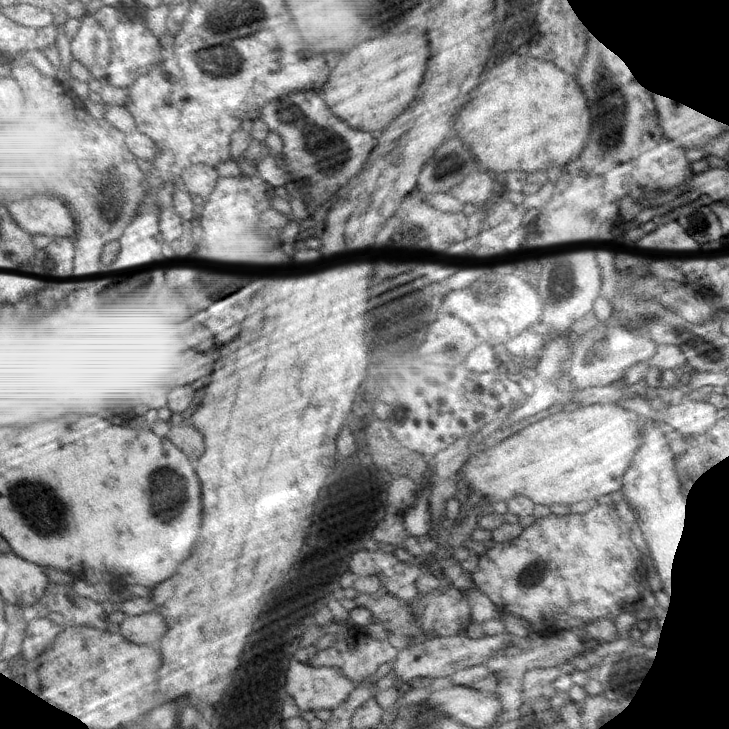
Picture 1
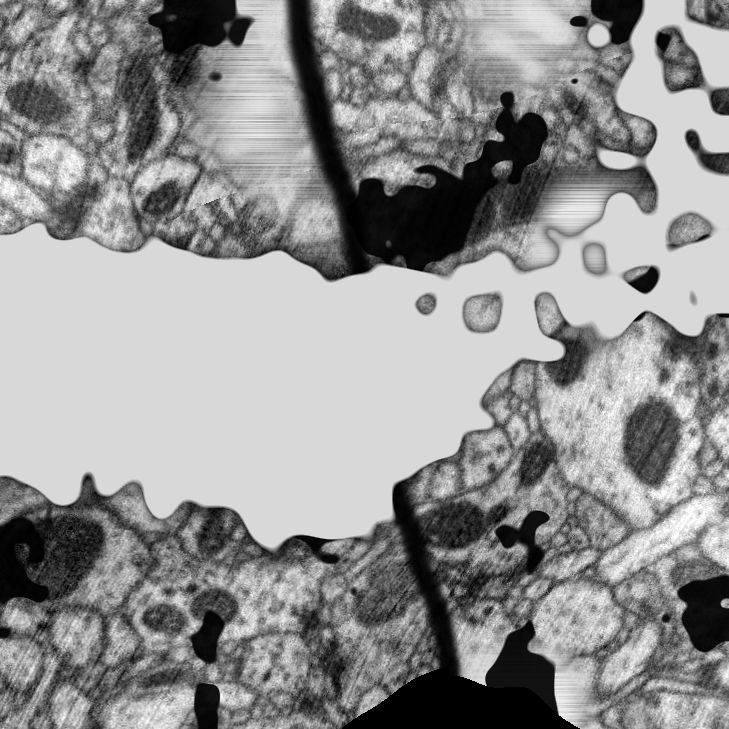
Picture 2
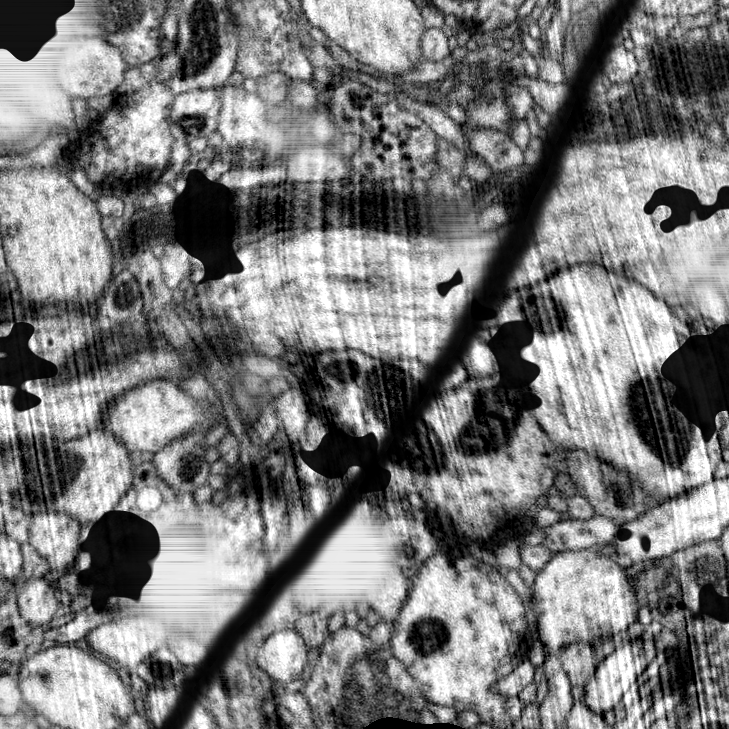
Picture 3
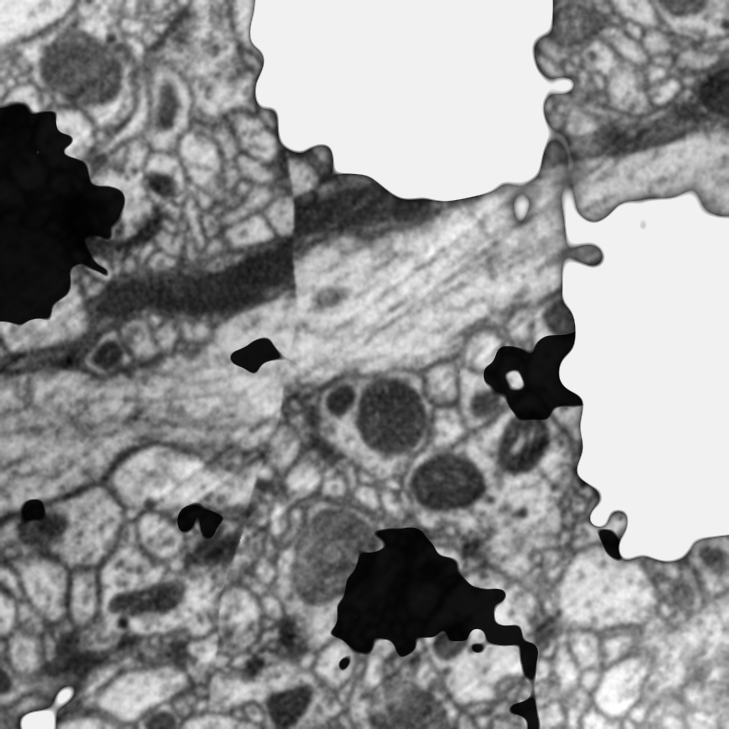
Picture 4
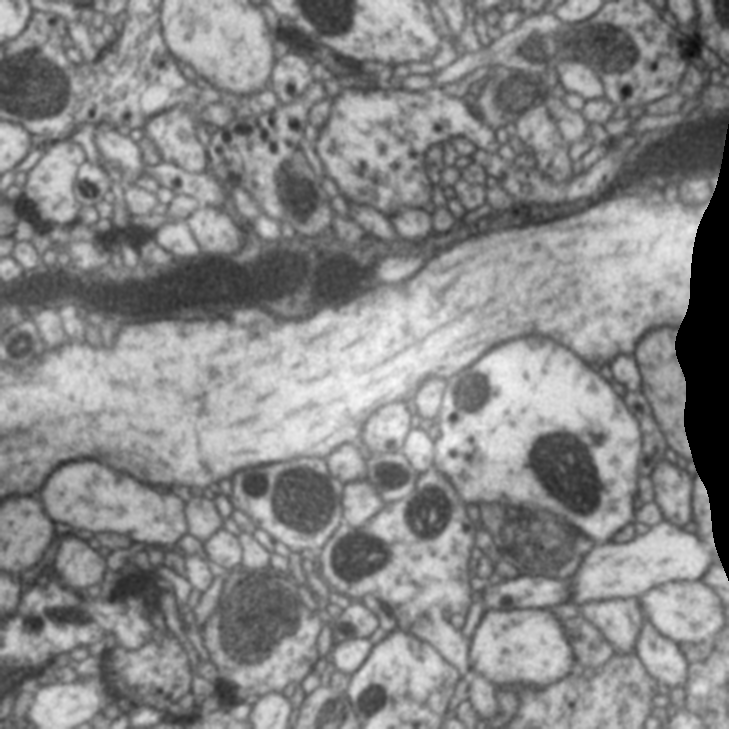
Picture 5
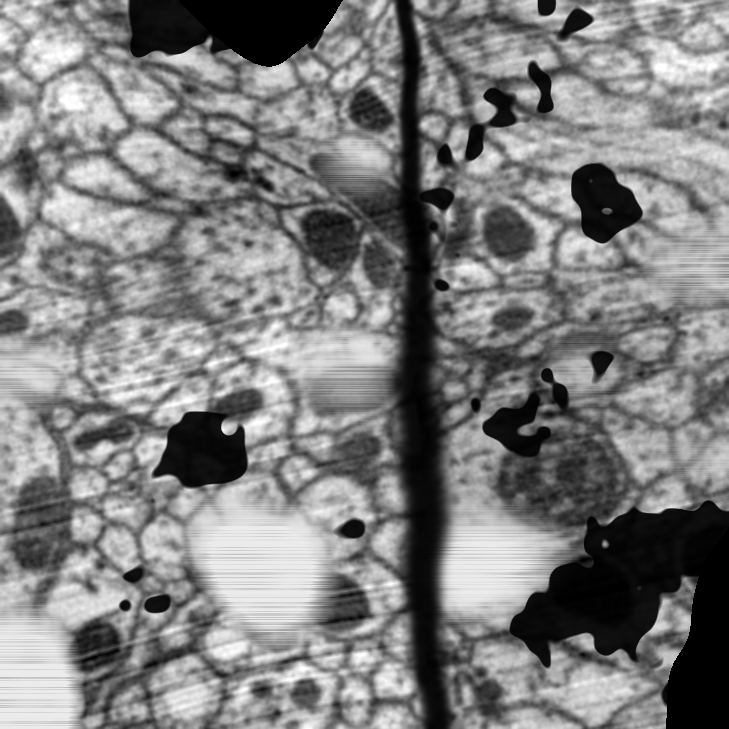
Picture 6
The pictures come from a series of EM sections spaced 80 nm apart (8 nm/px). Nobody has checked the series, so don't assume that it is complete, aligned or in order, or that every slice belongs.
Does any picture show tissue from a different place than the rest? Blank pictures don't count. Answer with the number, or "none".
6

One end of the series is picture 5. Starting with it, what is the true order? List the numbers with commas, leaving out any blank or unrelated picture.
5, 4, 3, 2, 1

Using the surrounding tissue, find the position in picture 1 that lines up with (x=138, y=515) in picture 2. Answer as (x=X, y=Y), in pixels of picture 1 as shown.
(x=362, y=68)

